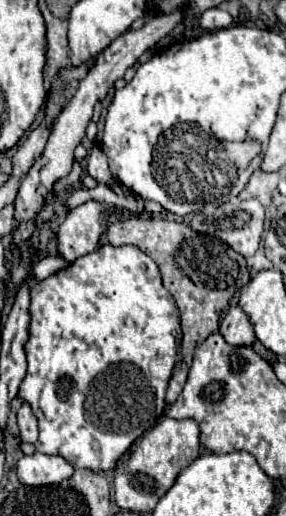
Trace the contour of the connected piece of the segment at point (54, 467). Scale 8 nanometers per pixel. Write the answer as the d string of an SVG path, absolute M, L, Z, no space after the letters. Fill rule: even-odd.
M23 455L17 463L17 477L23 485L53 485L69 479L75 467L59 455Z

